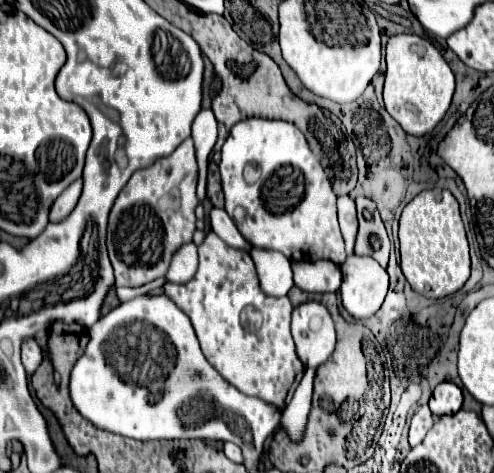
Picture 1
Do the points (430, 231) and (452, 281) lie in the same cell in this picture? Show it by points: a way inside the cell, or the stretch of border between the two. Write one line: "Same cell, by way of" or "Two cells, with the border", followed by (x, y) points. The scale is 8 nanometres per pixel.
Same cell, by way of (454, 278)

